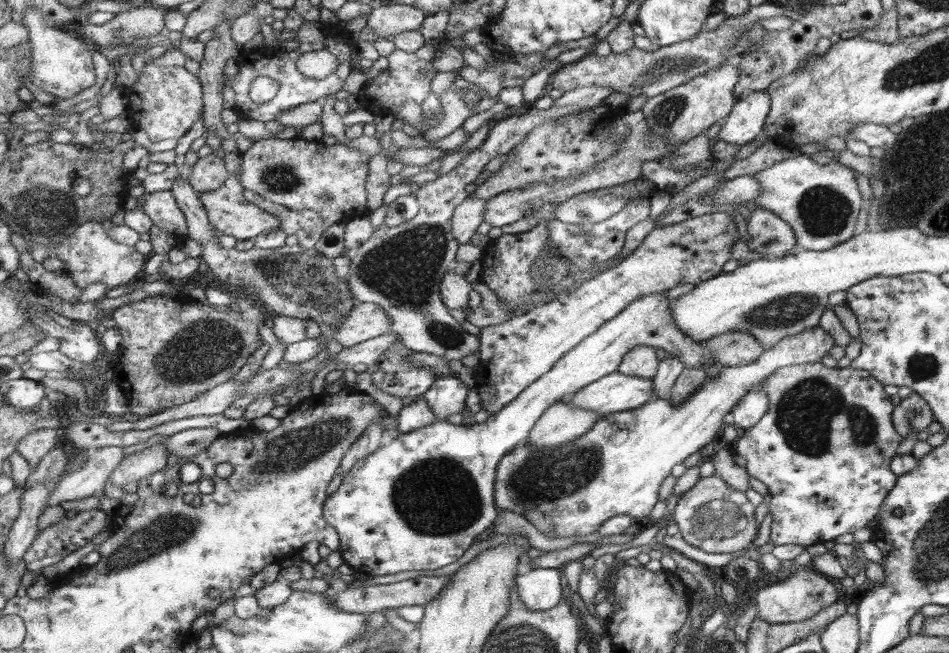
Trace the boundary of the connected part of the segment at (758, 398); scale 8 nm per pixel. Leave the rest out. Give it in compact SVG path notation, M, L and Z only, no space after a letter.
M756 388L746 394L746 396L732 408L731 423L739 431L752 428L767 414L769 407L770 400L768 400L766 391Z

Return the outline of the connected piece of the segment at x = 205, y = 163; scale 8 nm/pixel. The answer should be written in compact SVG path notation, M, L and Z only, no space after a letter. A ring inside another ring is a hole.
M212 153L193 164L188 182L197 193L202 194L222 187L229 176L222 154Z

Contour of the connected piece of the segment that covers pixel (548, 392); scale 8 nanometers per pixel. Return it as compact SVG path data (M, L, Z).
M656 292L651 296L642 296L635 303L628 304L618 316L604 323L594 335L588 336L579 346L568 351L546 375L542 375L535 383L512 400L503 410L489 416L480 417L473 425L454 425L444 419L434 424L419 428L417 431L400 433L397 438L386 446L368 454L364 459L356 461L343 478L338 490L329 497L323 508L323 516L336 528L341 541L339 551L344 563L350 565L357 573L368 576L386 576L406 570L436 570L456 562L470 546L476 536L482 535L494 520L494 479L498 462L522 444L527 444L528 435L534 430L546 410L566 395L588 387L588 384L603 379L619 368L624 355L638 345L663 348L668 353L678 355L686 367L704 367L708 371L707 379L716 377L722 366L708 364L704 356L704 347L688 337L672 317L670 298L666 292Z

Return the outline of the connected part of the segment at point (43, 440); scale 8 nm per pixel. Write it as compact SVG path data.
M40 427L24 435L16 451L23 456L33 468L48 454L58 442L58 429Z

